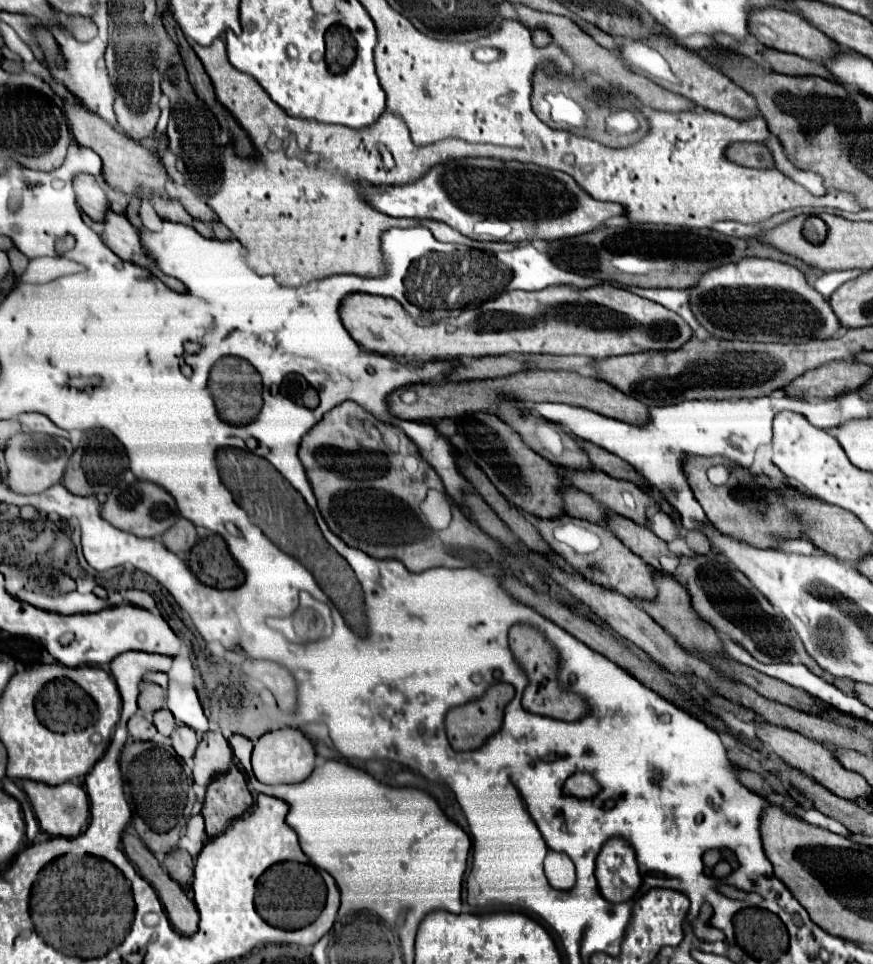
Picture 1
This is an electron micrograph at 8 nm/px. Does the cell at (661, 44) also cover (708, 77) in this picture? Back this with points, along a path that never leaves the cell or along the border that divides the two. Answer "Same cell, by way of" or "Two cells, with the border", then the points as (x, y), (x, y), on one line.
Same cell, by way of (683, 57)

